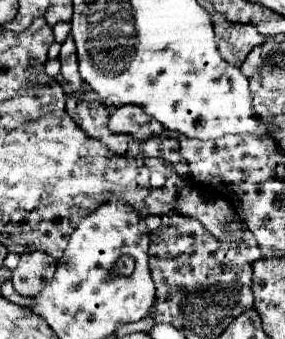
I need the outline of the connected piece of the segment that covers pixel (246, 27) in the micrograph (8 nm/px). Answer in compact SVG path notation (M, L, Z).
M228 23L223 29L215 27L219 53L225 61L241 67L247 53L265 41L265 37L257 31L253 24Z

